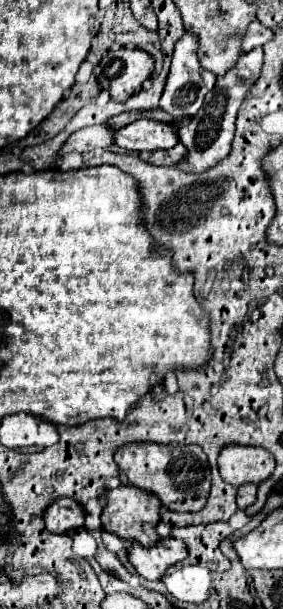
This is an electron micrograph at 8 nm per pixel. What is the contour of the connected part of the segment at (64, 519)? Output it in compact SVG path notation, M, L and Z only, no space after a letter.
M54 498L44 512L44 526L50 532L66 534L84 526L84 510L72 498Z

